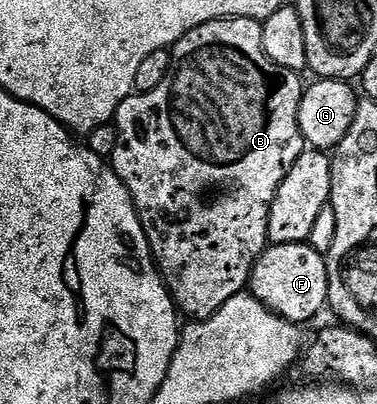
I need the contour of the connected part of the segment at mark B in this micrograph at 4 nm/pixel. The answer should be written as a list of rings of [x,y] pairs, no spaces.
[[[233,16],[231,20],[215,20],[214,22],[206,22],[202,26],[198,26],[194,30],[190,30],[185,34],[180,41],[171,49],[172,53],[172,69],[166,78],[166,82],[162,82],[162,86],[158,86],[158,90],[150,90],[149,92],[142,92],[126,97],[118,106],[116,111],[116,133],[118,134],[118,146],[114,150],[114,154],[110,158],[112,168],[118,174],[118,178],[126,186],[126,190],[132,195],[132,201],[136,207],[136,213],[140,215],[140,221],[144,227],[144,233],[148,239],[148,245],[152,248],[152,255],[156,258],[156,266],[160,269],[161,276],[164,277],[164,285],[168,287],[168,292],[172,296],[172,301],[176,303],[177,309],[181,313],[188,315],[189,321],[195,322],[198,320],[209,320],[214,314],[218,314],[218,310],[222,310],[222,306],[226,306],[226,302],[230,302],[230,298],[241,295],[249,287],[252,279],[252,267],[256,265],[256,259],[264,253],[264,249],[269,247],[270,241],[268,238],[268,215],[270,214],[270,206],[274,202],[274,194],[278,194],[278,186],[282,182],[282,178],[286,178],[286,174],[290,170],[290,166],[294,166],[294,162],[298,162],[298,158],[306,151],[304,143],[304,136],[300,132],[300,123],[298,122],[298,110],[300,103],[304,97],[304,90],[306,87],[305,81],[302,79],[301,73],[291,72],[286,70],[286,66],[278,66],[270,58],[270,54],[266,54],[266,46],[262,46],[262,30],[263,23],[258,20],[251,20],[250,18],[242,18],[241,16]]]

